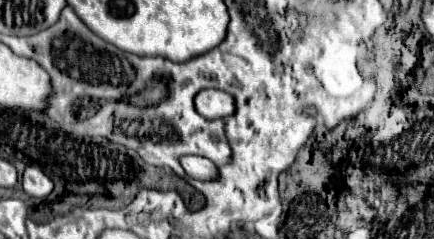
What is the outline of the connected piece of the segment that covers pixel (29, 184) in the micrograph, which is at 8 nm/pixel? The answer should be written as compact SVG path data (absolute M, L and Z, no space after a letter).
M30 165L30 167L26 167L26 171L22 175L22 187L30 197L46 197L46 195L50 195L54 185L40 167Z

